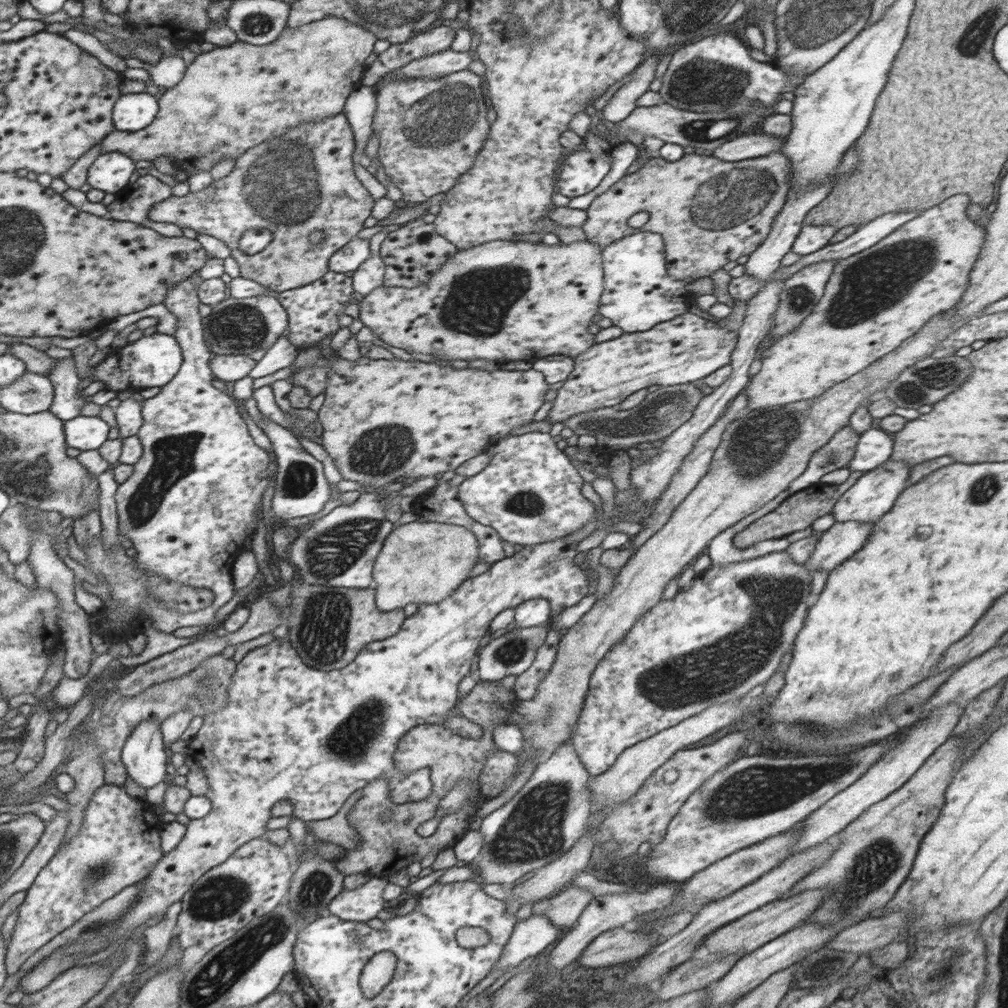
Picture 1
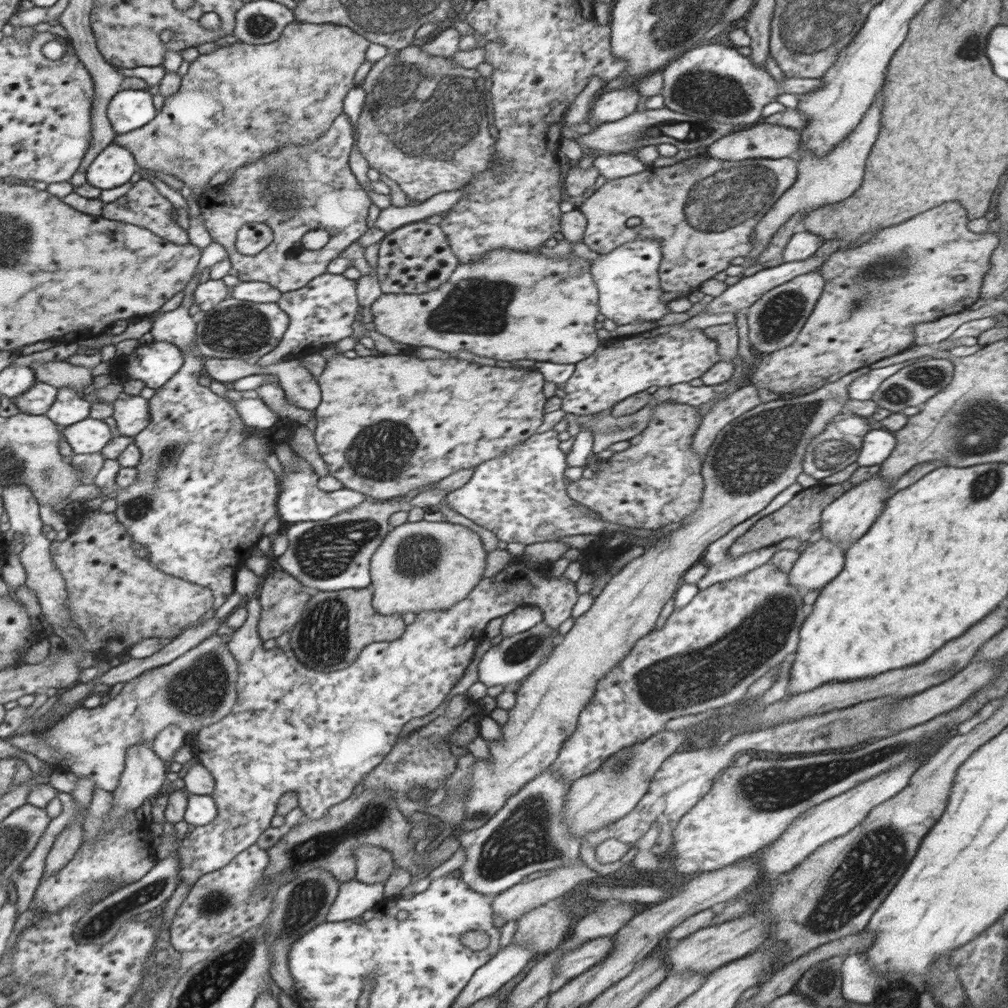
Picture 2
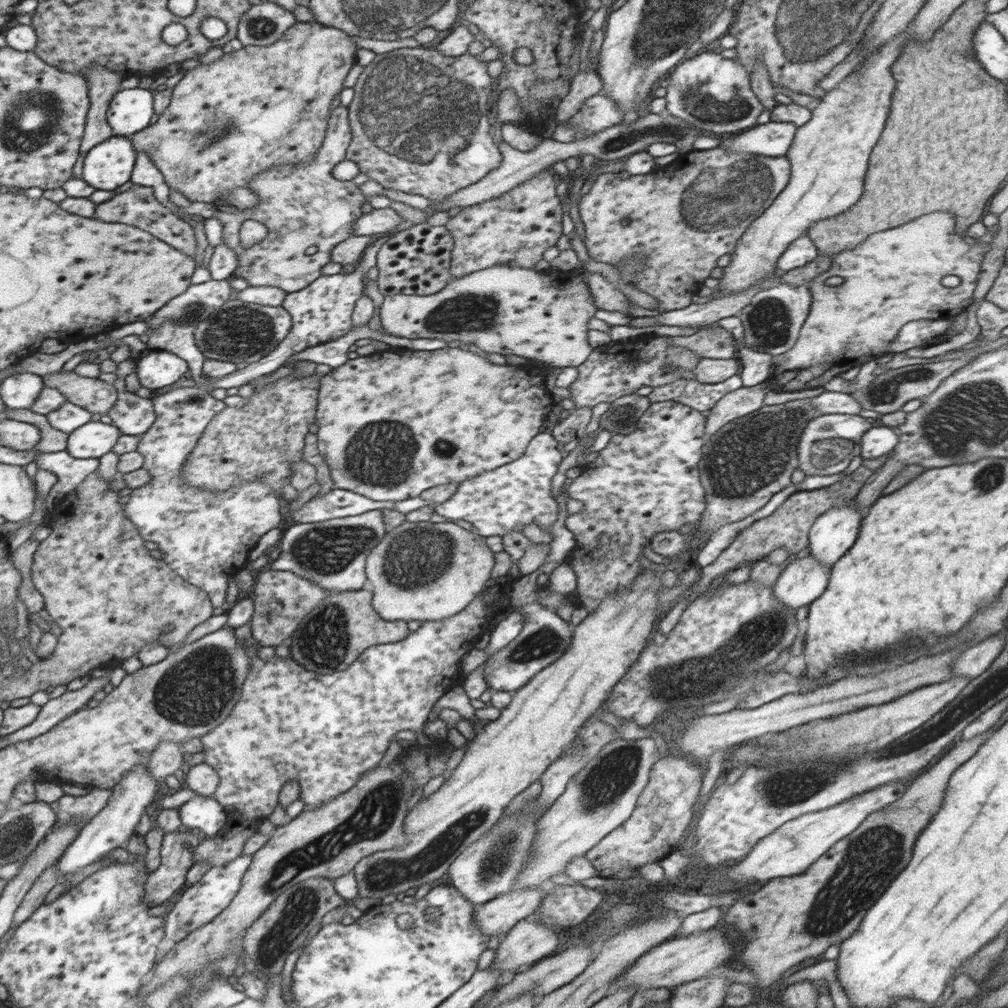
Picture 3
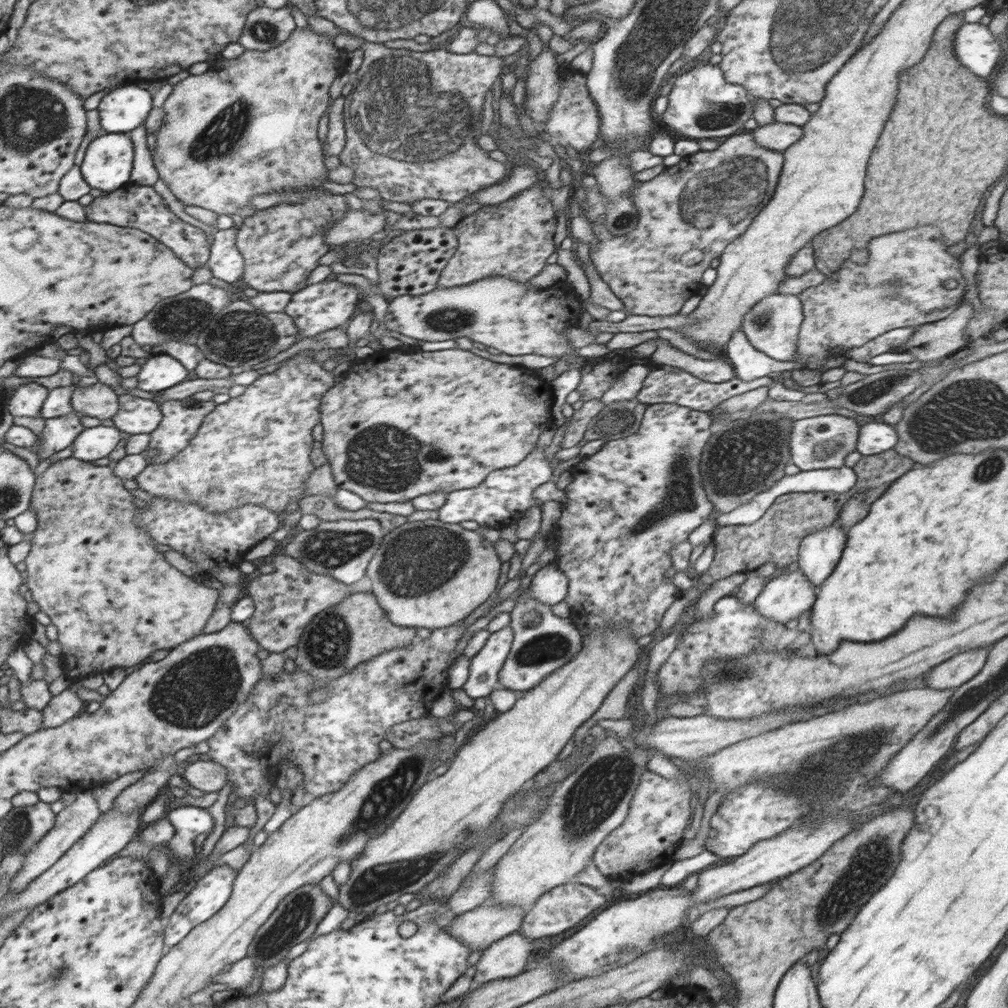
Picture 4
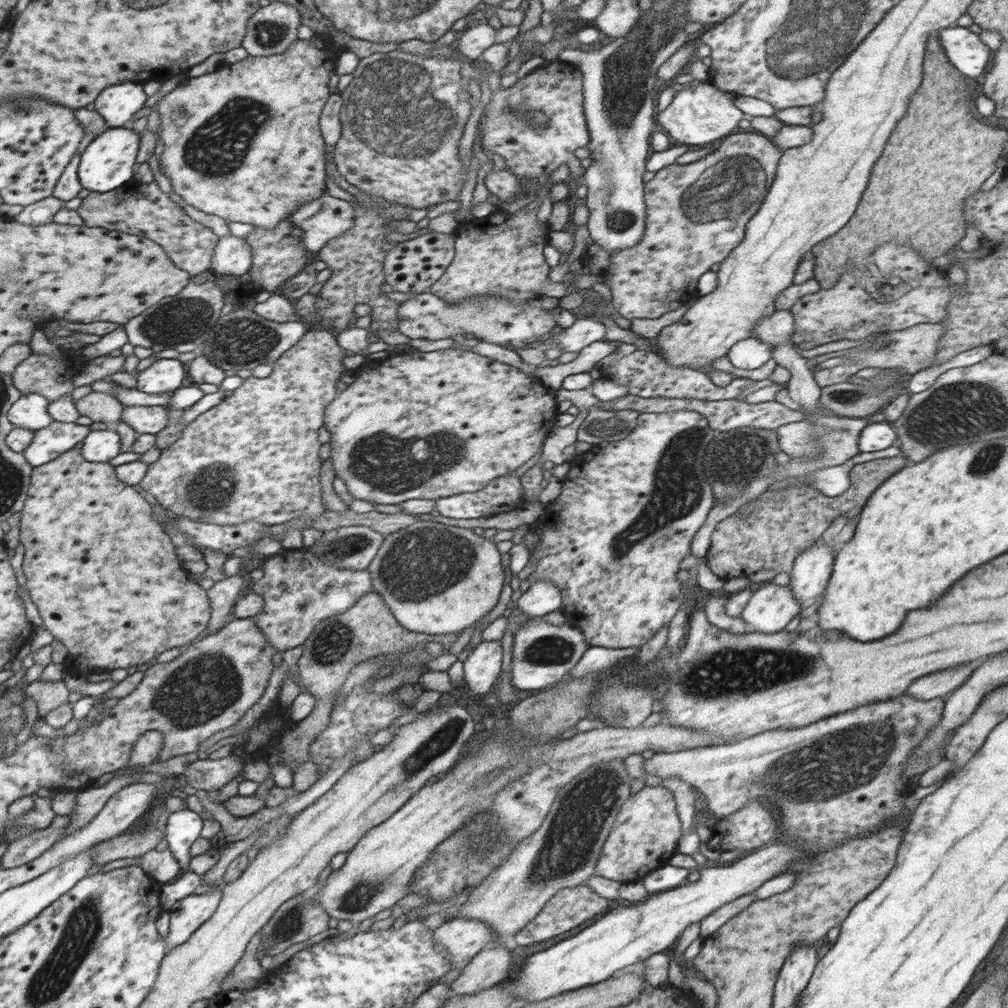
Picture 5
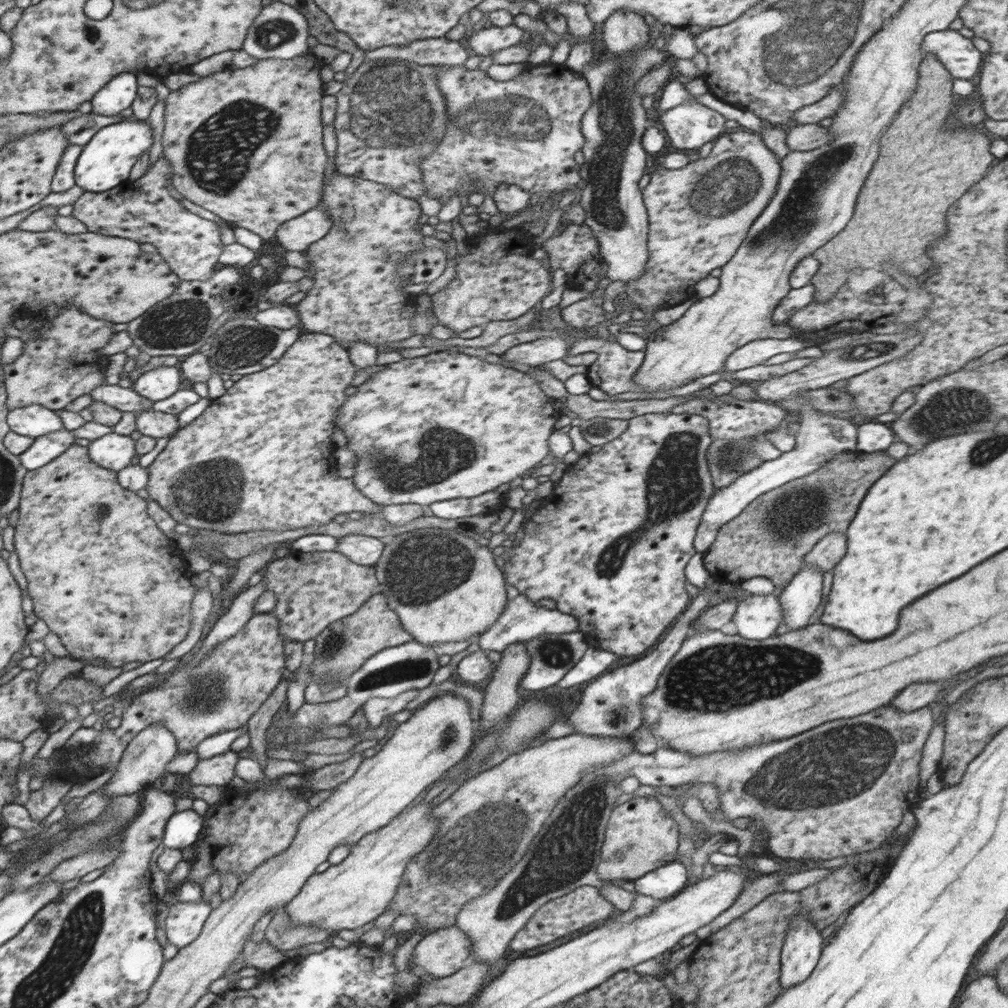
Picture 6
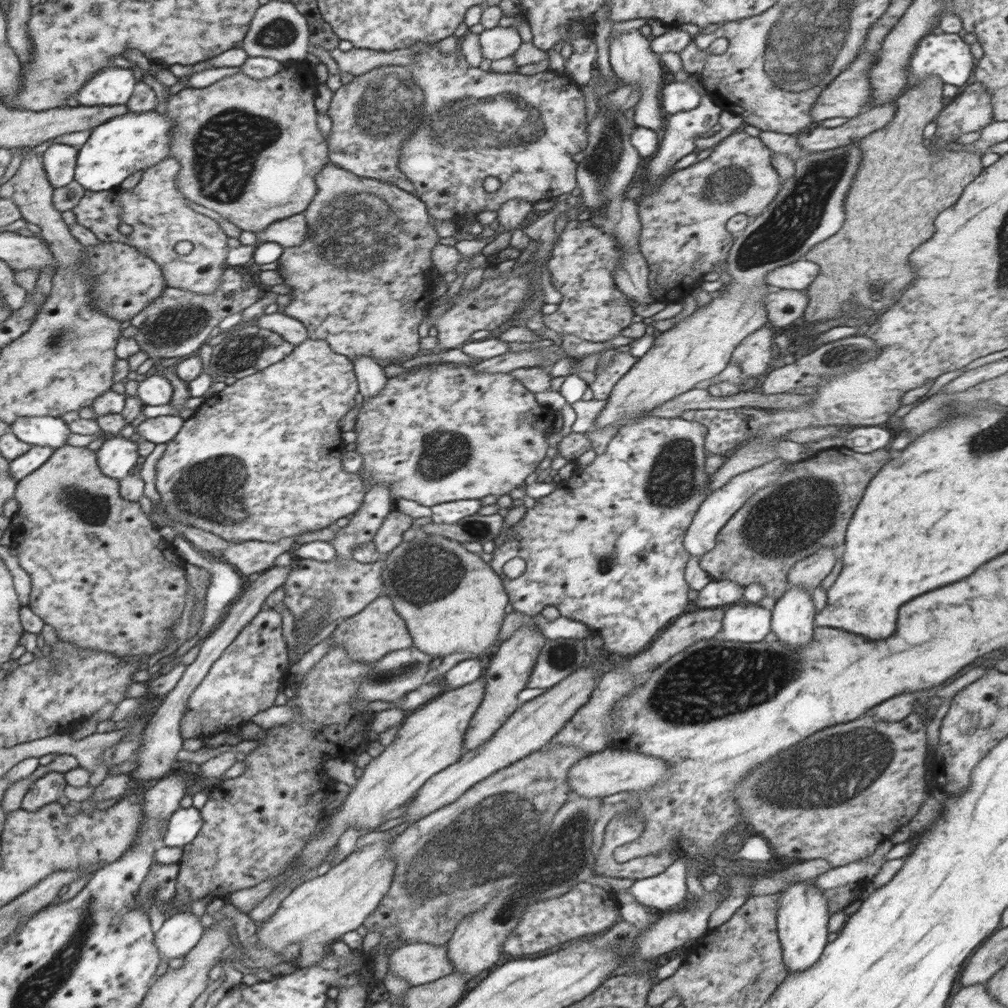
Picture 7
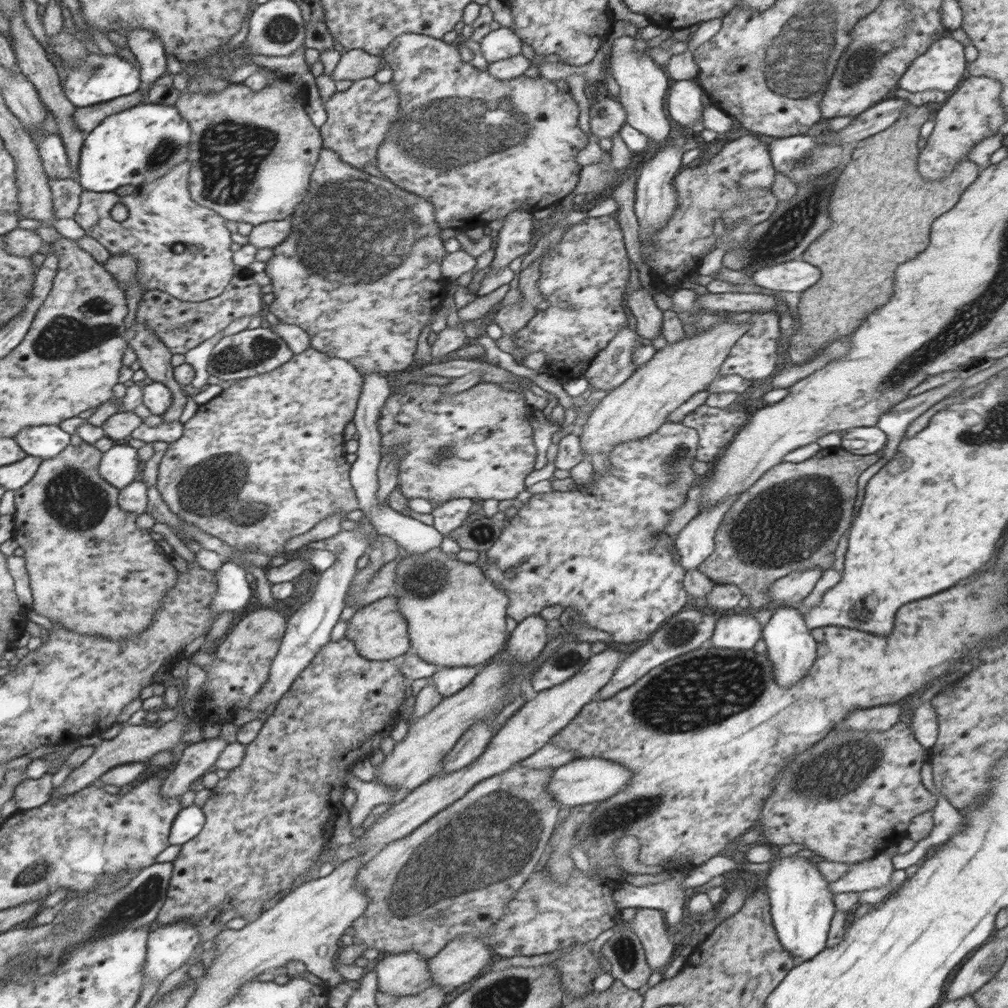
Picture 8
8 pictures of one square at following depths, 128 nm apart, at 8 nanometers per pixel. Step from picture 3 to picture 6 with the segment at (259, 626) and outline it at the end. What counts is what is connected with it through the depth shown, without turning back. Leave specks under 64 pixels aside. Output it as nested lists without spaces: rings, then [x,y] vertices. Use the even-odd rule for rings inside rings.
[[[335,551],[291,553],[270,562],[261,574],[268,582],[266,590],[275,595],[276,607],[270,614],[279,619],[278,630],[286,643],[315,639],[332,622],[353,614],[379,593],[373,566],[355,564]]]

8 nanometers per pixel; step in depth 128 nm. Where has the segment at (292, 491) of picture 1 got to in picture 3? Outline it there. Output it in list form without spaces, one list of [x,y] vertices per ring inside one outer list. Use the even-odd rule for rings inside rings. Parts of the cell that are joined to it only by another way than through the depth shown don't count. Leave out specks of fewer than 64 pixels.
[[[332,489],[324,496],[313,497],[304,502],[290,518],[299,524],[324,522],[332,518],[356,516],[371,510],[387,510],[393,508],[396,501],[377,501],[356,492],[344,489]]]

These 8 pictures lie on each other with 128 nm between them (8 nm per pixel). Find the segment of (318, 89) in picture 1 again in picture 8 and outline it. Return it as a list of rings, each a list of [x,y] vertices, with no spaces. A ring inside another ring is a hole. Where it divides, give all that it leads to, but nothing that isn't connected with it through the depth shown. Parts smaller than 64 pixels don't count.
[[[286,78],[257,92],[243,83],[229,84],[221,92],[191,94],[183,91],[175,108],[191,128],[192,144],[188,150],[188,160],[192,164],[191,197],[226,220],[248,222],[252,226],[290,217],[308,195],[310,176],[323,148],[321,131],[306,113],[307,100],[307,88]]]

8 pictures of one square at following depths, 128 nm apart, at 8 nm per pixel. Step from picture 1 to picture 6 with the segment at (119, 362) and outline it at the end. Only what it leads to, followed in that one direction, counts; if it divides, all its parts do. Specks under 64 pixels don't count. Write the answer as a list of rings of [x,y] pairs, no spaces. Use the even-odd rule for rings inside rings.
[[[178,365],[160,366],[146,371],[133,383],[133,389],[140,395],[158,402],[180,390],[182,372]]]

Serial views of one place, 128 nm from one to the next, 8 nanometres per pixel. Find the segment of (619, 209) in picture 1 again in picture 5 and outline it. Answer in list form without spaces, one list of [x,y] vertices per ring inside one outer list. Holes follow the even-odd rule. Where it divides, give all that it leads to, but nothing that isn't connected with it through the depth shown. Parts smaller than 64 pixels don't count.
[[[748,131],[746,133],[732,133],[724,137],[724,141],[718,149],[703,158],[685,165],[674,163],[661,168],[656,172],[654,178],[652,178],[650,182],[646,182],[644,186],[647,215],[646,229],[644,229],[642,239],[640,239],[638,244],[634,245],[634,247],[614,251],[614,253],[610,255],[610,265],[608,265],[608,269],[605,270],[606,281],[604,283],[613,288],[611,292],[612,304],[618,311],[618,315],[630,320],[633,318],[656,320],[656,318],[660,318],[662,314],[676,311],[680,306],[683,306],[688,301],[698,299],[700,297],[697,289],[699,276],[706,271],[710,271],[710,267],[713,264],[720,264],[722,259],[728,257],[728,253],[740,244],[740,241],[742,241],[745,236],[747,222],[761,207],[762,201],[765,199],[765,196],[769,192],[769,189],[775,180],[778,163],[783,151],[783,149],[777,147],[768,137],[759,134],[758,132]]]

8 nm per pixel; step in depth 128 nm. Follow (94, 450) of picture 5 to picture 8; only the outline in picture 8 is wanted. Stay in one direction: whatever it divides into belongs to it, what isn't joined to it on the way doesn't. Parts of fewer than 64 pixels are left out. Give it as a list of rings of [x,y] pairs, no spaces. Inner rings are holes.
[[[115,442],[108,451],[103,452],[99,472],[116,488],[122,490],[136,478],[136,468],[138,468],[136,447],[126,442]]]

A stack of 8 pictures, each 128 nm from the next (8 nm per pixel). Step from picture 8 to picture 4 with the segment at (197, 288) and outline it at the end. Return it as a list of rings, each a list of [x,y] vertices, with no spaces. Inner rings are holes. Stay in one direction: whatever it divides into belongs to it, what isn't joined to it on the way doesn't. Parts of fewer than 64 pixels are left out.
[[[152,186],[121,187],[102,197],[96,197],[84,209],[86,209],[86,220],[90,222],[115,224],[147,232],[171,248],[173,253],[180,256],[180,259],[193,269],[206,265],[206,260],[210,256],[210,248],[206,244],[206,234],[199,227],[182,222],[181,219],[178,220],[177,215],[174,218],[174,214],[166,210],[166,206],[162,204],[162,198],[156,194],[156,190]]]

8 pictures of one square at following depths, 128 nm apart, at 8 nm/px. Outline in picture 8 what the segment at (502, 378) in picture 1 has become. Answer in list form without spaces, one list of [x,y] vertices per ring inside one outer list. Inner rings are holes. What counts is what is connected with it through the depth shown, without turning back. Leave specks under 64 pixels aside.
[[[481,382],[471,386],[469,389],[463,389],[458,393],[452,393],[452,395],[446,395],[444,391],[448,385],[420,385],[418,389],[414,391],[406,391],[406,393],[400,393],[396,391],[386,399],[386,404],[380,411],[380,419],[378,419],[379,430],[381,433],[380,446],[382,446],[382,453],[388,454],[388,452],[396,452],[396,450],[402,450],[402,457],[398,459],[398,480],[397,484],[402,490],[402,493],[408,499],[411,498],[425,498],[433,505],[441,504],[443,502],[452,500],[454,498],[464,498],[472,500],[488,500],[488,498],[494,498],[494,500],[508,500],[516,499],[516,496],[525,490],[524,480],[526,476],[530,474],[536,464],[536,446],[534,445],[534,430],[530,425],[530,418],[534,416],[535,409],[526,403],[524,395],[517,391],[504,389],[498,383]]]

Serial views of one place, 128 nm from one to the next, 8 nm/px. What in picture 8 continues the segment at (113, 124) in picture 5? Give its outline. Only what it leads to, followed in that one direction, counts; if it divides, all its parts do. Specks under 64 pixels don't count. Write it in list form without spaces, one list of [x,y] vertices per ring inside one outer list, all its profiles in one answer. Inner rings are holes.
[[[90,54],[76,67],[66,70],[64,94],[74,107],[90,107],[93,104],[108,103],[136,93],[140,85],[140,72],[134,64],[118,58],[118,56]]]

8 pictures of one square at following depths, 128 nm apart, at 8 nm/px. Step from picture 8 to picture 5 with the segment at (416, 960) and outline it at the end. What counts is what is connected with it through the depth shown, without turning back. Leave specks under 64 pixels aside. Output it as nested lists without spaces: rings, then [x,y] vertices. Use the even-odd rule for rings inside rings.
[[[453,917],[436,928],[432,937],[448,951],[452,969],[455,969],[464,968],[492,940],[496,940],[496,931],[480,919]]]

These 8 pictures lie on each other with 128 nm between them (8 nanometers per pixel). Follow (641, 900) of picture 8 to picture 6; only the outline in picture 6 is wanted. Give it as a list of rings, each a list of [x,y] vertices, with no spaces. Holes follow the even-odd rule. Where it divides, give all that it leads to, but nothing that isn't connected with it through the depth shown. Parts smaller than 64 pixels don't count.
[[[674,860],[637,878],[634,890],[659,902],[680,893],[687,886],[687,881],[686,867]]]

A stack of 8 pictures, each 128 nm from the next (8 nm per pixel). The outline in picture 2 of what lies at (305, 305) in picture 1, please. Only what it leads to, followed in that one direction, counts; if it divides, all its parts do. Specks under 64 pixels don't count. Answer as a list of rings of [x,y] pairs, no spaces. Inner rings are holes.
[[[326,272],[298,290],[283,293],[276,303],[289,316],[288,329],[278,346],[262,356],[257,362],[258,365],[268,368],[282,360],[301,357],[305,353],[319,350],[328,343],[336,343],[342,338],[352,337],[355,334],[354,318],[360,310],[356,283],[358,283],[356,280],[350,280],[342,274]]]

